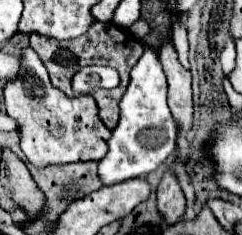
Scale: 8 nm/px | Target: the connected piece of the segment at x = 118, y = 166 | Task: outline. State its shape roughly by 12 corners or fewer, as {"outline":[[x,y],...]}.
{"outline":[[145,49],[99,161],[103,185],[145,177],[175,149],[165,73]]}

